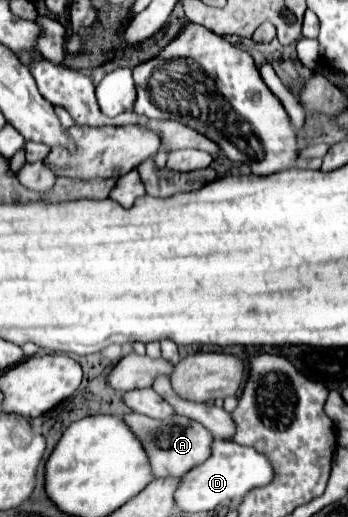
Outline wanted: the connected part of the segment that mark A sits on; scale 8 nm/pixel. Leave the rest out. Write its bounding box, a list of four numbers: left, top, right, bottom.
[121,412,213,478]

